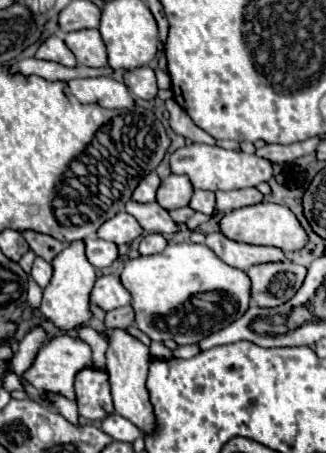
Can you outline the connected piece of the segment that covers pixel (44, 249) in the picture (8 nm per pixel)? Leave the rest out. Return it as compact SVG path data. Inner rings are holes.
M26 230L26 232L22 232L22 236L26 238L28 246L36 252L36 256L40 256L40 258L44 258L48 262L60 252L60 248L64 248L64 244L60 240L48 236L48 234L40 234L40 232L34 232L34 230Z

